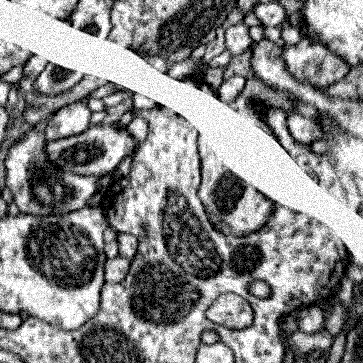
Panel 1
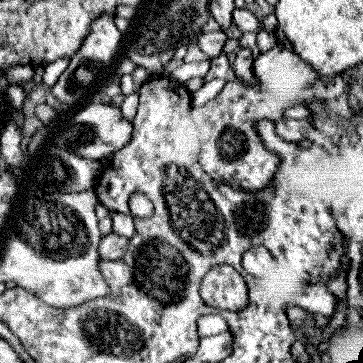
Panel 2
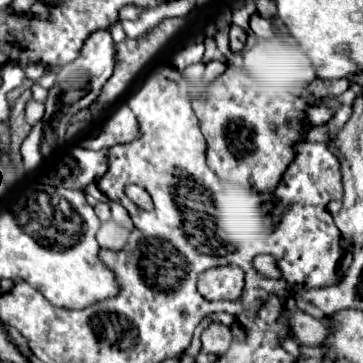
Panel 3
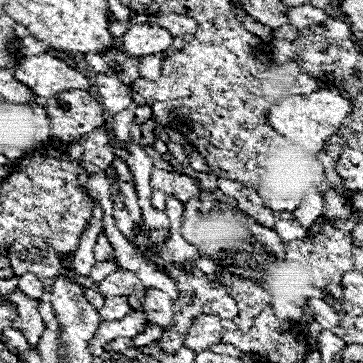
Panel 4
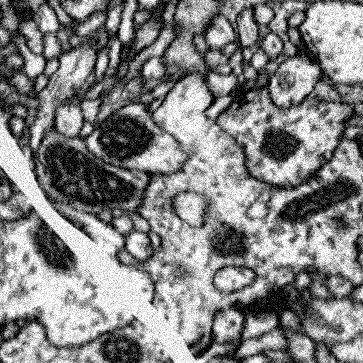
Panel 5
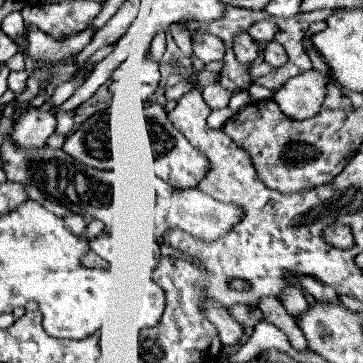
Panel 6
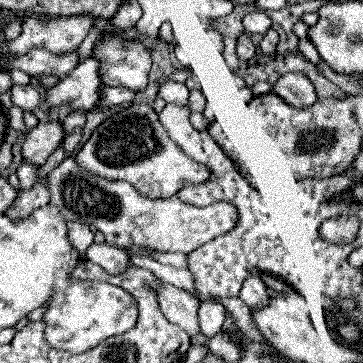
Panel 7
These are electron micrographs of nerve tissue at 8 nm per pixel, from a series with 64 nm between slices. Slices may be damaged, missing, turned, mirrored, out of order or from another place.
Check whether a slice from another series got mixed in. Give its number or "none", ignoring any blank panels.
4

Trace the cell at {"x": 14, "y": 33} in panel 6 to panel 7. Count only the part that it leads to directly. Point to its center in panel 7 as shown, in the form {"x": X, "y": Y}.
{"x": 14, "y": 28}

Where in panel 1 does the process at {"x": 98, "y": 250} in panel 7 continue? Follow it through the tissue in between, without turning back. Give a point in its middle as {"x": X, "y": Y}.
{"x": 117, "y": 269}

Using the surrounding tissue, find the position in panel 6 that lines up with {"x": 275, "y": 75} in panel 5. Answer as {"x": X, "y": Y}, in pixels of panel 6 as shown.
{"x": 282, "y": 86}

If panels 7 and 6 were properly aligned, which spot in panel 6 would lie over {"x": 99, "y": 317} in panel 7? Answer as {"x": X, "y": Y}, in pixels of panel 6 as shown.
{"x": 97, "y": 309}

